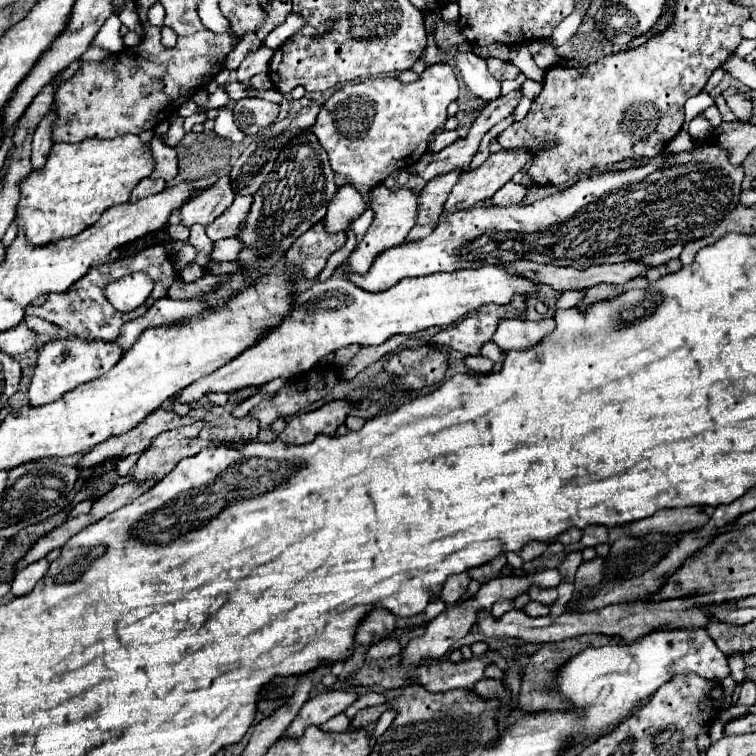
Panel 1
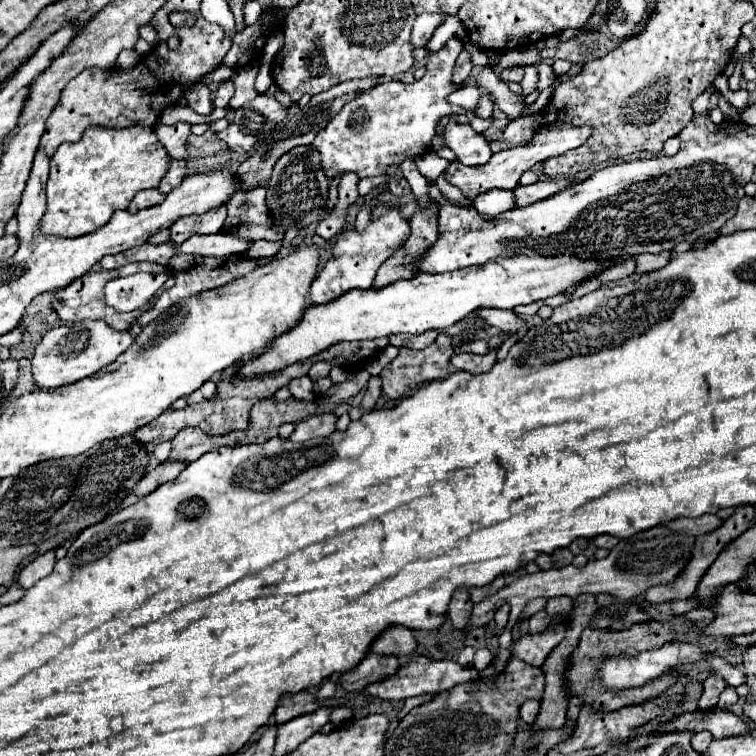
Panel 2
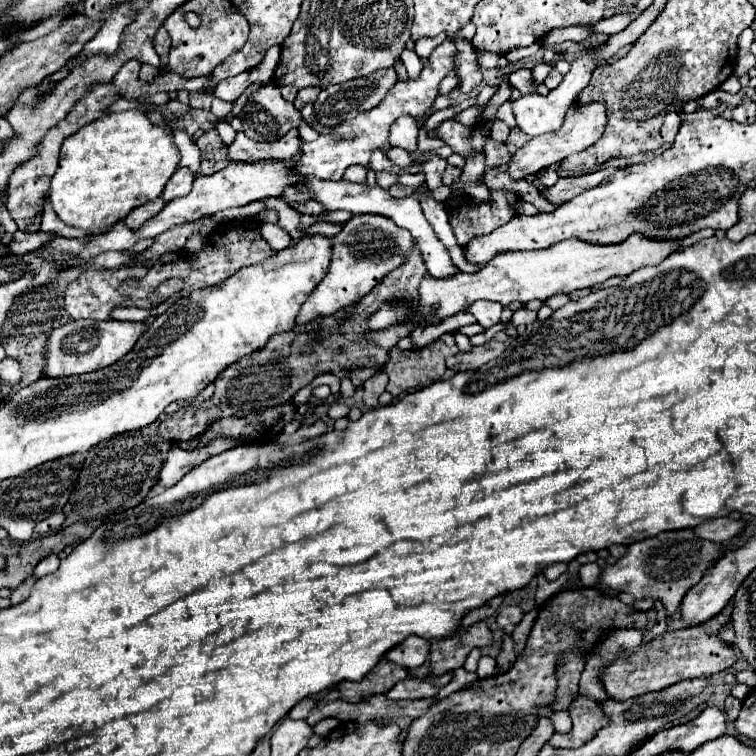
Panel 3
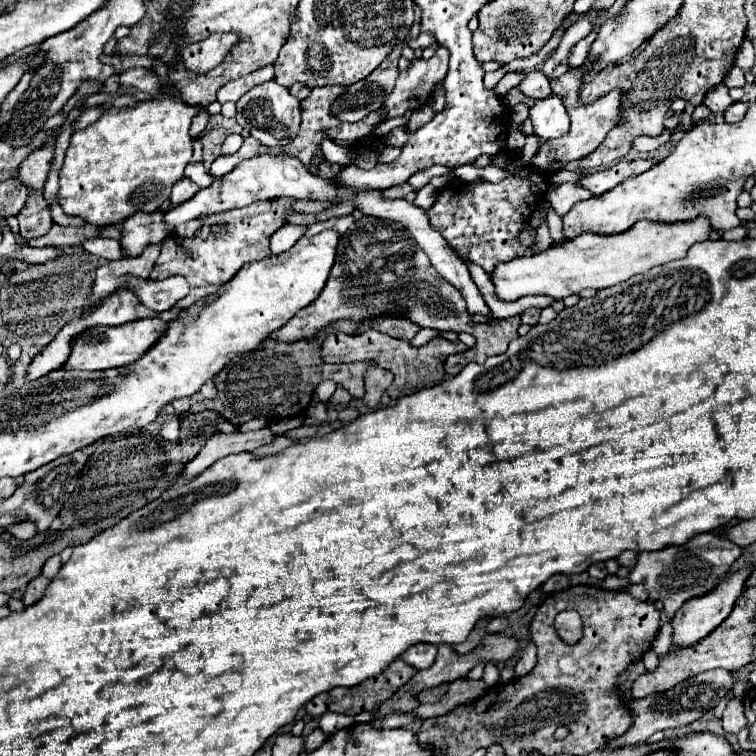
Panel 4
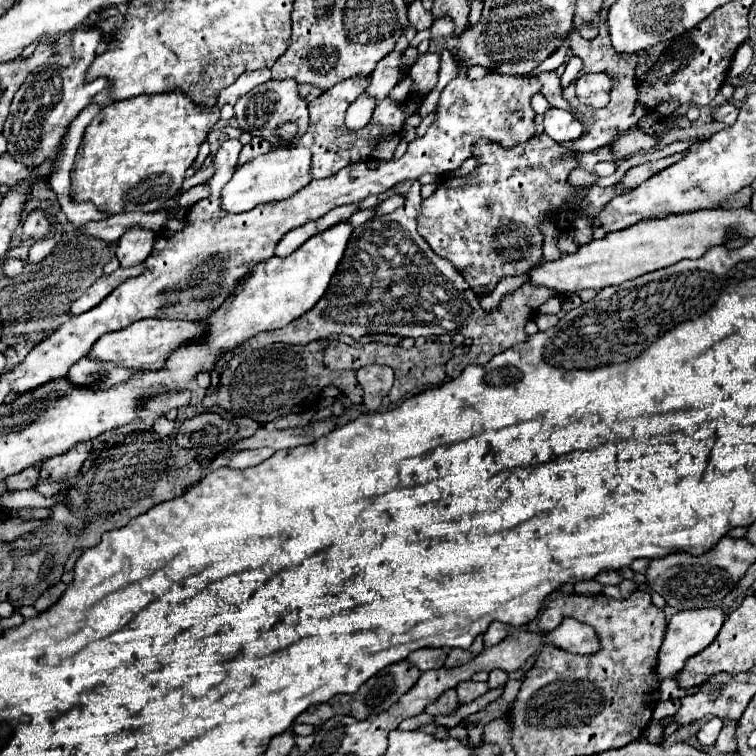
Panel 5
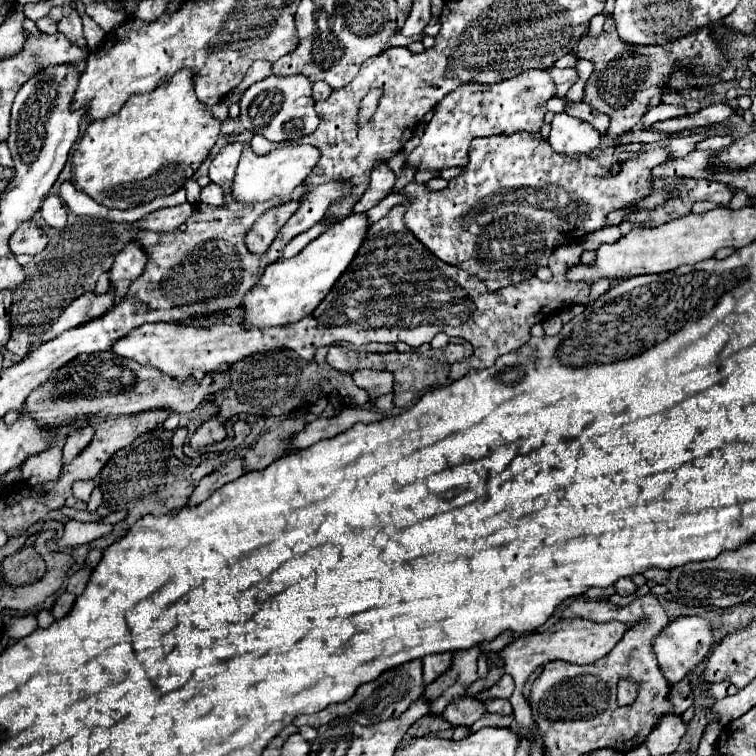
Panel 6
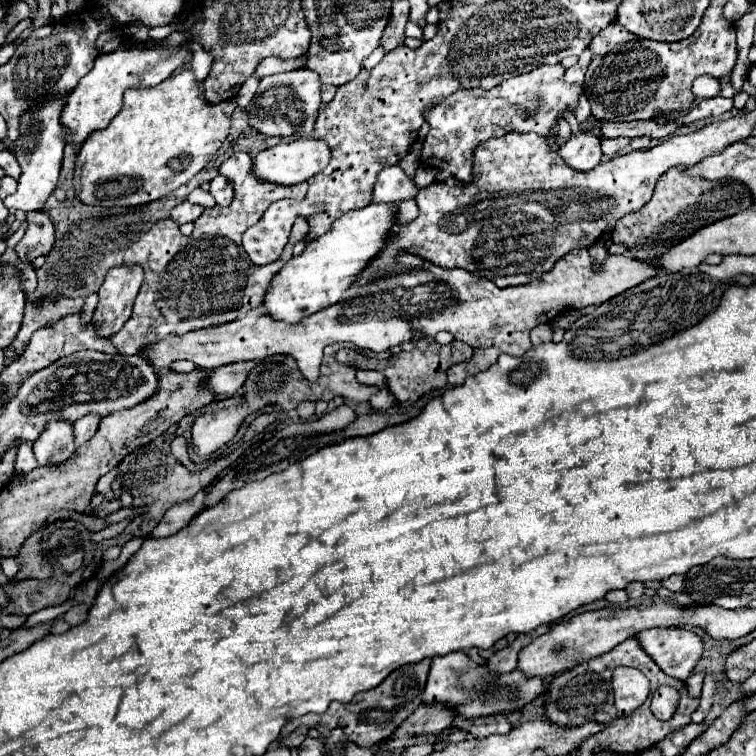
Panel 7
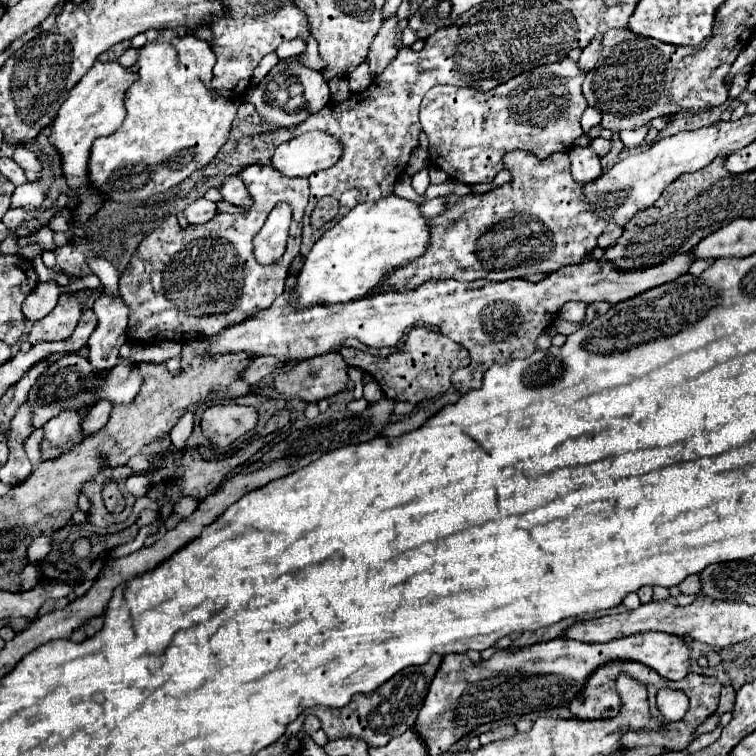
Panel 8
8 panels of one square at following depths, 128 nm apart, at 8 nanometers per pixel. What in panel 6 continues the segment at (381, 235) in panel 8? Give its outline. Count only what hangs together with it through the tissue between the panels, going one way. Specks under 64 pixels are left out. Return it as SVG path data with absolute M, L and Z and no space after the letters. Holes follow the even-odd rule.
M350 214L338 224L330 226L324 234L312 240L300 254L290 260L276 260L260 276L258 284L248 292L248 298L242 302L242 324L246 328L270 328L284 326L302 320L308 316L330 292L340 274L352 262L352 256L360 248L366 236L368 220L364 214Z

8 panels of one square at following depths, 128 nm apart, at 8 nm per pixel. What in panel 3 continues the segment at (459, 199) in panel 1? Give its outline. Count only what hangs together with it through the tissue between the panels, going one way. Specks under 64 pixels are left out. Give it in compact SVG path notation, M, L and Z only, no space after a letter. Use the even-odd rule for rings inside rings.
M588 104L588 106L582 106L582 108L576 108L572 106L564 118L564 124L560 130L556 132L548 132L548 134L542 134L542 136L534 136L530 142L526 142L522 148L518 148L510 162L508 162L508 174L510 178L514 180L520 180L520 178L526 178L530 174L536 174L552 164L558 164L560 160L564 160L566 156L570 154L576 154L588 146L592 146L604 132L604 126L606 126L606 108L604 104ZM446 166L442 182L444 182L446 186L454 186L454 184L460 180L460 176L462 176L462 168L458 168L458 166Z

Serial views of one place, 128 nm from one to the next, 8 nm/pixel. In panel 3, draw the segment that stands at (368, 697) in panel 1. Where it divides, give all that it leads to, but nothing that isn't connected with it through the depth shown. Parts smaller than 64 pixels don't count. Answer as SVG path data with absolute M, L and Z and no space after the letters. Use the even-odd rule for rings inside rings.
M328 717L318 722L313 730L315 734L322 737L329 735L334 729L340 725L341 721L335 717Z

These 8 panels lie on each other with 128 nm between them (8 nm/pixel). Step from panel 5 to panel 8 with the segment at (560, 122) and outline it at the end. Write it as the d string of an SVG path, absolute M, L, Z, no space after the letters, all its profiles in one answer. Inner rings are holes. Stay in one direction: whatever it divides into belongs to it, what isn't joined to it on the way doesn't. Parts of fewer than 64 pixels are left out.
M572 146L568 150L568 156L572 164L572 178L576 182L592 182L602 174L600 156L592 150L592 146Z

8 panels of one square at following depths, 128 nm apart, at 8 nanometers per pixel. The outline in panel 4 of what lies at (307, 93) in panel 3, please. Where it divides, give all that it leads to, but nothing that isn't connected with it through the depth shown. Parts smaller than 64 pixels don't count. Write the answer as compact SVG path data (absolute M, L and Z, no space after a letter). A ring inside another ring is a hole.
M344 86L312 88L312 90L310 90L310 96L300 102L302 124L300 124L300 130L298 130L298 134L294 136L292 144L288 144L286 148L266 148L266 146L264 146L264 152L262 152L262 154L290 154L290 156L298 158L302 164L308 164L308 160L312 158L312 152L320 146L320 140L322 140L322 138L330 138L330 140L334 140L336 144L350 146L354 140L358 140L358 138L362 138L362 136L368 136L368 134L382 122L384 112L378 110L378 112L374 112L374 114L370 114L370 116L366 116L364 120L354 122L354 124L336 120L334 116L330 116L330 104L332 104L332 100L334 100L342 90L344 90ZM288 148L290 148L290 152L288 152Z

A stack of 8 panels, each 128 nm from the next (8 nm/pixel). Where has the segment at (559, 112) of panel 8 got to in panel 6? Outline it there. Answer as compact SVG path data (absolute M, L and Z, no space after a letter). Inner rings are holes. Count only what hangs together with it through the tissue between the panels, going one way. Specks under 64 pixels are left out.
M528 70L514 78L496 82L496 84L460 84L456 90L446 94L446 98L434 108L432 120L426 124L422 142L408 154L404 168L410 170L444 170L452 166L468 164L468 146L478 136L494 136L494 134L516 134L516 132L540 132L542 120L546 114L546 100L554 96L556 88L546 70Z

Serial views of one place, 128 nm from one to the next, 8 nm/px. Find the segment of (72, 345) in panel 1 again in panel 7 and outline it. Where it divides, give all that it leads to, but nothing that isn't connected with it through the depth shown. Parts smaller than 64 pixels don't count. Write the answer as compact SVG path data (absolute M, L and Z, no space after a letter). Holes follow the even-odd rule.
M392 234L388 238L388 242L384 244L382 252L370 260L368 268L356 278L356 284L352 284L348 288L350 298L342 300L340 304L334 304L330 308L324 308L312 316L308 316L306 320L302 320L300 324L284 324L284 322L276 322L272 318L268 318L266 314L260 316L260 310L250 310L246 316L220 324L220 326L212 326L212 328L202 328L202 330L192 330L186 332L184 336L176 336L176 334L168 334L166 338L148 344L144 348L146 360L148 364L152 364L154 368L164 368L170 366L176 360L190 360L194 362L200 370L214 370L220 368L224 364L232 364L232 362L246 362L246 360L262 360L266 356L272 354L290 354L296 358L300 372L308 378L308 380L316 380L318 376L318 368L320 368L320 360L322 360L322 350L328 344L334 342L352 342L356 348L360 350L374 350L374 352L382 352L388 350L392 346L400 346L406 342L414 342L416 336L418 338L436 338L438 332L446 330L450 332L456 340L466 342L468 346L474 348L474 354L468 362L460 362L454 364L448 370L448 380L460 380L460 374L464 374L464 370L468 374L476 374L480 370L486 370L488 366L492 366L498 356L502 352L512 354L512 356L522 356L526 350L532 348L530 342L530 330L542 322L552 322L560 312L568 308L584 308L584 306L598 306L606 300L610 300L612 296L656 276L656 268L652 264L634 260L630 256L608 256L602 264L600 272L592 272L592 260L586 248L576 248L572 252L568 252L566 256L562 256L554 268L550 272L546 272L540 280L524 284L524 286L508 286L508 288L498 288L492 280L480 278L478 274L472 274L468 270L460 270L460 268L440 268L420 256L414 256L406 250L400 250L398 238L396 234Z

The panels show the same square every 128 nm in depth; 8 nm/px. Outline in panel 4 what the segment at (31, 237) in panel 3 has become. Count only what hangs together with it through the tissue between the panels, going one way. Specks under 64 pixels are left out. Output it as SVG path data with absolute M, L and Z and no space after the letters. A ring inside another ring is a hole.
M54 224L48 234L40 238L22 238L16 234L16 240L24 246L72 246L72 244L82 244L86 238L96 238L98 236L98 226L86 224L84 228L74 228L74 226L58 226Z

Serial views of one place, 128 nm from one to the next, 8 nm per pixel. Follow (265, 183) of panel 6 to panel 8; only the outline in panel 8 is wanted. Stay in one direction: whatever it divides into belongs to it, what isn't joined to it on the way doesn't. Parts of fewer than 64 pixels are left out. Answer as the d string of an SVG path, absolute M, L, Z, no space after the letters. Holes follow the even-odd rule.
M306 132L280 144L270 166L288 178L308 178L340 158L340 142L326 132Z

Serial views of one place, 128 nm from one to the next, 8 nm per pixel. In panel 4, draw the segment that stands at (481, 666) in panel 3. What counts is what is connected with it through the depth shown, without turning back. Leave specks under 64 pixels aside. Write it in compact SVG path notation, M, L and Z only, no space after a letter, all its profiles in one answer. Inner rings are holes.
M486 664L482 680L486 682L486 686L496 686L496 684L498 684L498 680L500 680L500 672L498 672L496 664Z

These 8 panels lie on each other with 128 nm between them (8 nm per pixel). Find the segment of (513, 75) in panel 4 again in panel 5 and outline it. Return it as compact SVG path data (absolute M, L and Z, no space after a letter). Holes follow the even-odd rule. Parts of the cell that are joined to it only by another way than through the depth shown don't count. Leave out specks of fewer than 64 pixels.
M566 38L563 42L562 48L540 63L532 72L529 73L529 75L536 76L543 71L554 71L558 66L565 62L566 53L569 47L570 40Z

